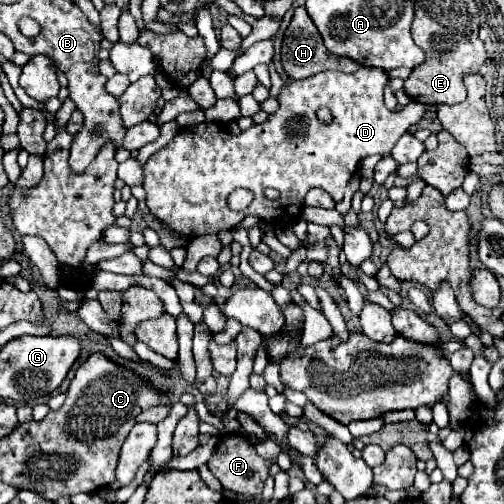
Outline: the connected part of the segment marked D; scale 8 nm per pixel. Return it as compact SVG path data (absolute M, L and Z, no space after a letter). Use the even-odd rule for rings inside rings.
M360 66L354 74L344 72L318 72L306 80L288 80L278 96L278 110L268 116L266 122L254 124L240 134L232 134L226 124L218 122L202 122L196 126L182 128L174 140L148 158L144 164L144 190L146 204L150 212L162 222L170 224L176 232L196 238L202 234L218 234L222 230L234 230L234 226L248 214L258 216L266 224L286 226L292 220L288 208L300 210L304 206L304 196L310 188L326 190L334 202L344 198L344 190L360 168L360 162L366 156L390 156L396 140L414 124L418 124L428 108L418 102L410 102L401 111L390 112L384 106L384 86L388 82L388 74L380 68ZM318 108L328 108L332 112L332 122L324 124L318 120ZM236 188L248 188L254 192L252 204L244 212L232 212L226 204L226 198ZM264 188L276 188L280 192L278 200L268 200L264 196Z

